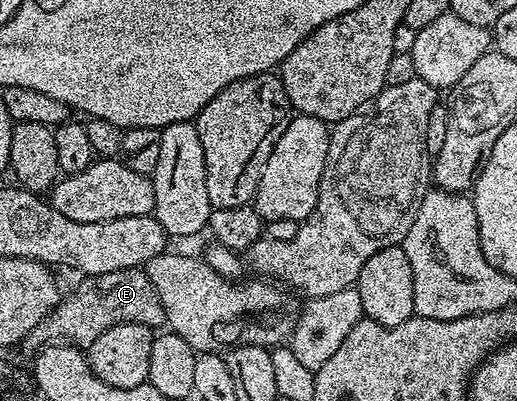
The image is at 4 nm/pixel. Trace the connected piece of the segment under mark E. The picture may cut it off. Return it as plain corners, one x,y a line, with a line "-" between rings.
146,268
109,271
109,275
83,277
80,285
71,294
64,296
44,321
26,337
25,345
38,351
55,342
76,347
89,347
109,327
125,323
141,323
153,331
168,324
161,299
149,279

